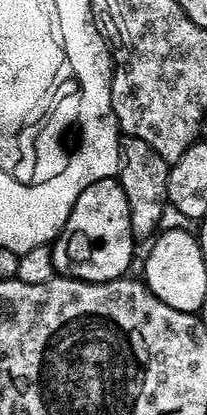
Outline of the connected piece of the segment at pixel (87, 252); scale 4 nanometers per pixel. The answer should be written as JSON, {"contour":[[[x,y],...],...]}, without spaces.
{"contour":[[[109,176],[100,182],[92,182],[92,186],[76,198],[76,206],[72,206],[68,222],[64,222],[50,253],[57,275],[69,276],[71,280],[91,280],[95,284],[125,277],[134,260],[134,247],[136,241],[132,234],[128,198],[121,179]]]}

